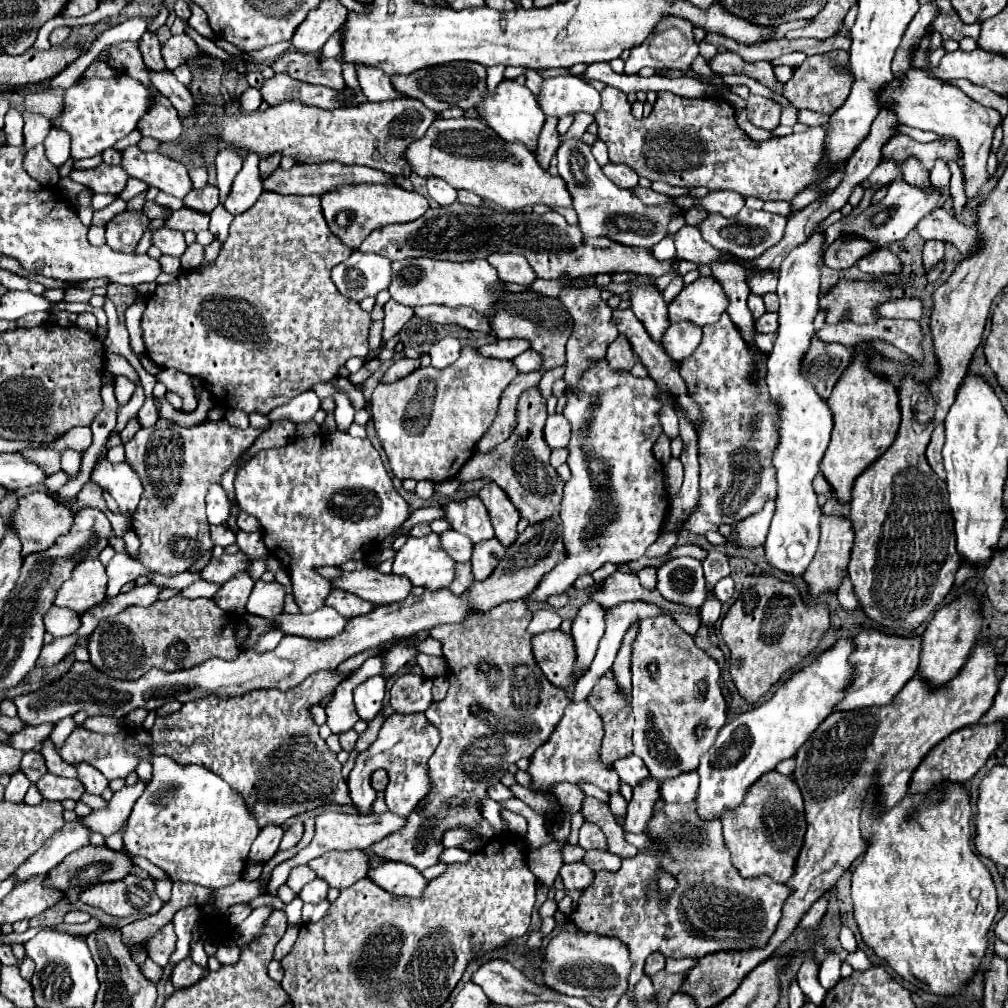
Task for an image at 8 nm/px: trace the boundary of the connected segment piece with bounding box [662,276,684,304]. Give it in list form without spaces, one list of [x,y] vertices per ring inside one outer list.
[[[676,276],[668,286],[666,286],[666,290],[662,292],[662,298],[664,298],[664,302],[666,304],[670,304],[678,294],[680,294],[680,290],[684,288],[684,284],[682,284],[682,278],[680,276]]]

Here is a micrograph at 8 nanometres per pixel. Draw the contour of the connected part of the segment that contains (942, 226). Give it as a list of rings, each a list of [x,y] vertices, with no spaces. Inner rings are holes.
[[[936,208],[928,216],[924,216],[916,224],[916,232],[924,240],[938,238],[938,240],[944,240],[944,242],[952,242],[960,250],[962,256],[966,256],[968,252],[976,250],[976,246],[978,246],[976,228],[960,224],[954,216],[950,216],[942,208]]]

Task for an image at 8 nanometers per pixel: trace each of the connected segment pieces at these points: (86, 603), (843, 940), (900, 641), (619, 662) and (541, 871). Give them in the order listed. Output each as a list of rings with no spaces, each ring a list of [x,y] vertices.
[[[86,560],[72,572],[72,580],[66,580],[56,594],[54,604],[66,606],[74,612],[88,610],[106,596],[106,572],[100,560]]]
[[[845,925],[841,927],[839,941],[841,943],[841,946],[849,953],[853,952],[858,947],[854,934]]]
[[[874,628],[862,630],[856,636],[856,652],[852,654],[852,664],[856,666],[858,676],[854,676],[852,688],[848,688],[846,698],[836,706],[836,710],[858,710],[866,706],[888,704],[902,690],[902,686],[916,674],[920,666],[920,652],[920,636],[894,636],[878,632]]]
[[[632,624],[630,630],[626,632],[626,636],[624,636],[624,640],[622,640],[622,646],[620,646],[620,652],[618,652],[618,656],[616,656],[616,660],[614,660],[614,666],[612,666],[614,676],[616,676],[618,684],[620,684],[620,690],[622,690],[626,696],[630,694],[630,688],[632,688],[630,672],[628,672],[628,660],[630,660],[634,636],[636,636],[636,624]]]
[[[552,840],[550,844],[546,844],[546,846],[538,848],[538,850],[530,850],[528,852],[528,866],[530,866],[530,870],[546,886],[554,884],[554,880],[558,876],[558,870],[564,864],[562,856],[560,856],[560,848],[562,848],[562,842]]]

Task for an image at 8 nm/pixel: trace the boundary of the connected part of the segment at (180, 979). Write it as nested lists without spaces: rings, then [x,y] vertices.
[[[184,958],[172,970],[172,984],[174,984],[174,988],[186,988],[186,986],[196,984],[204,974],[206,974],[206,970],[196,966],[190,958]]]

